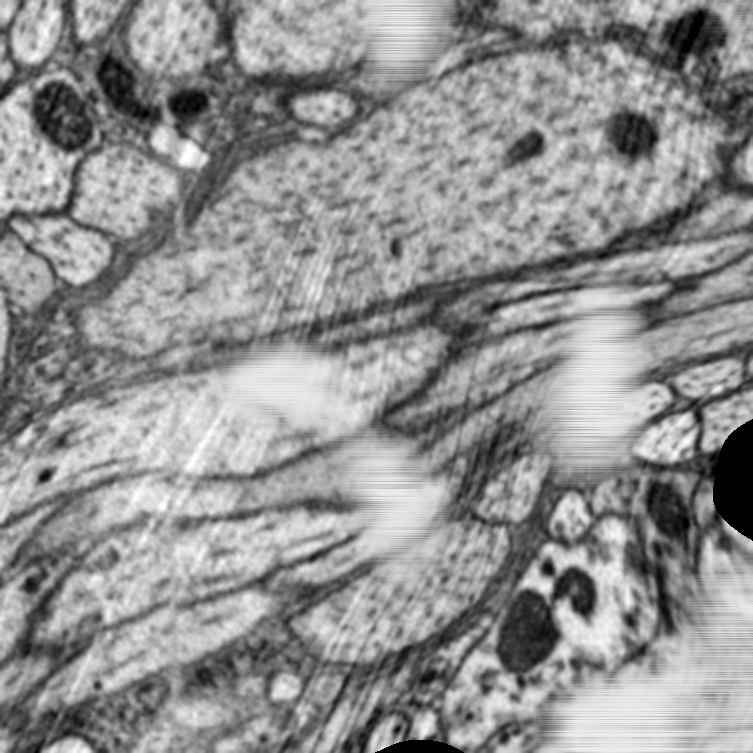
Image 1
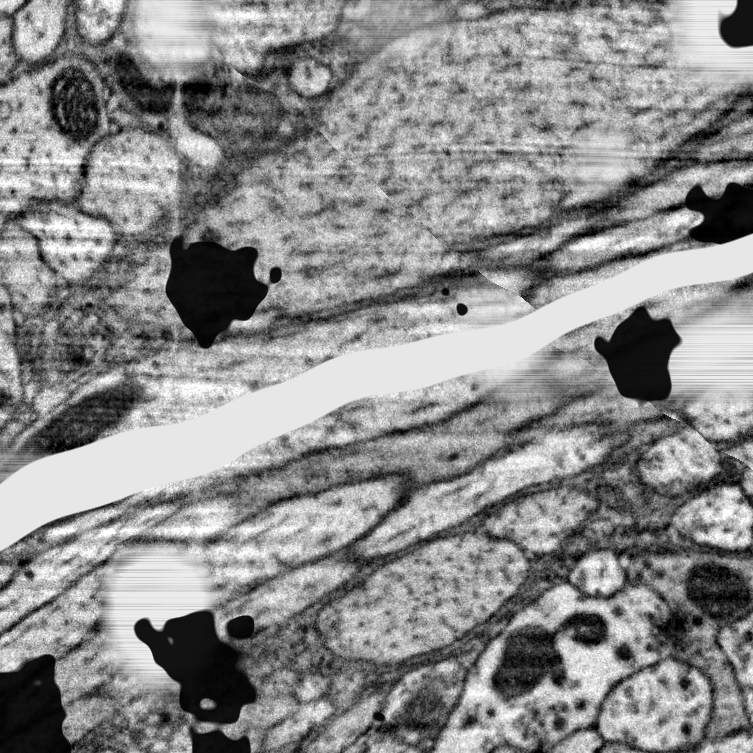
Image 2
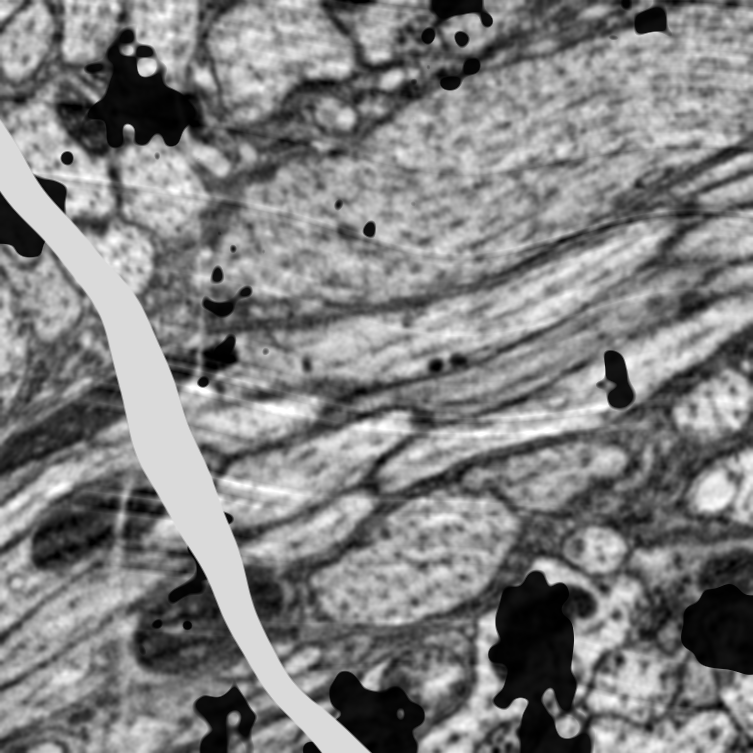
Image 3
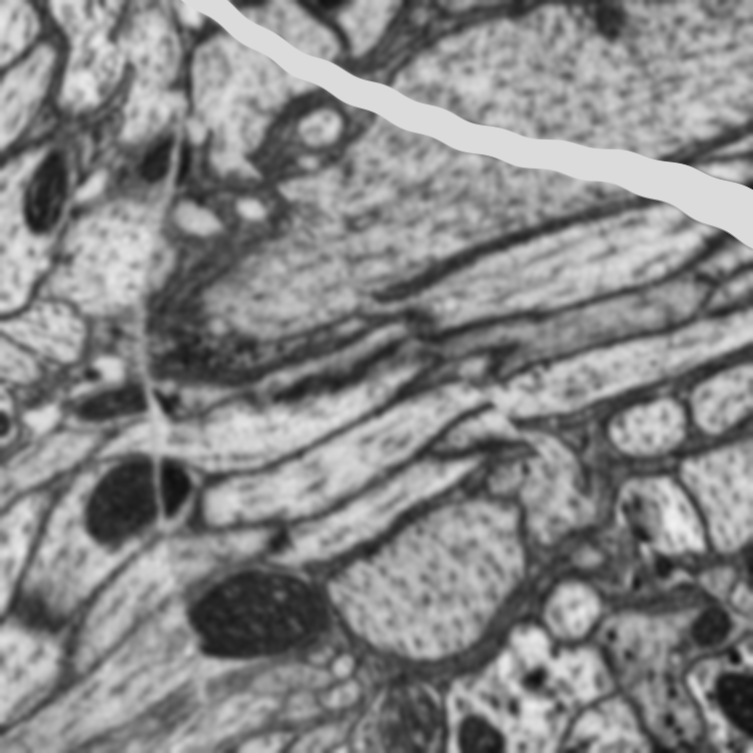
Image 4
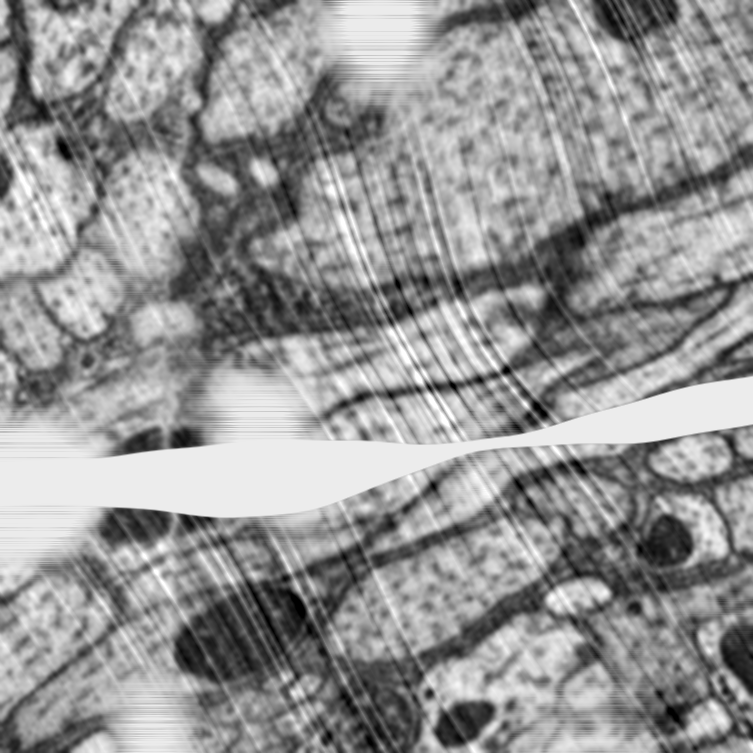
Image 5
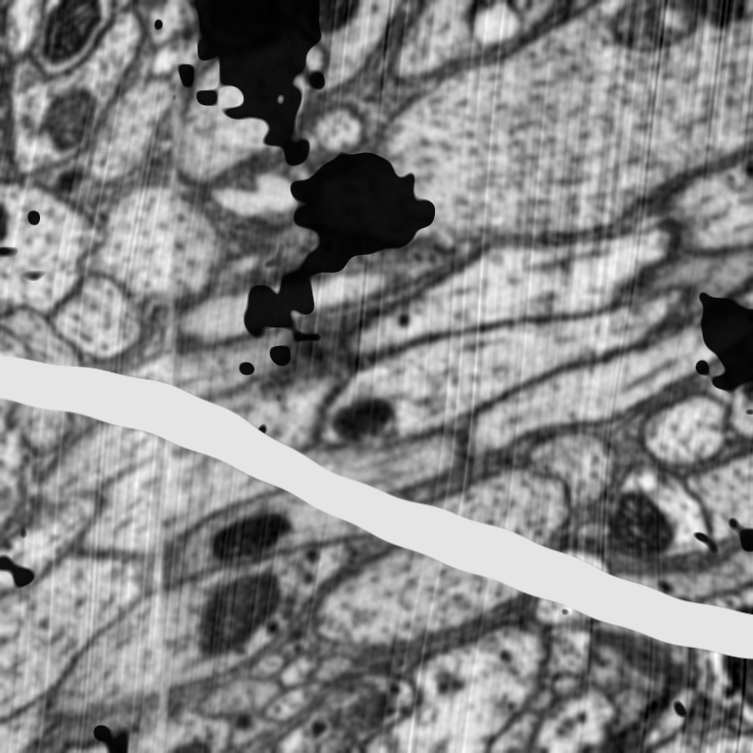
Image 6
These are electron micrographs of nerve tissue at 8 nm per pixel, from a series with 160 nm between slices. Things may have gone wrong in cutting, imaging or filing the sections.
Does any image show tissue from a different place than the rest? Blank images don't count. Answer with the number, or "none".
none

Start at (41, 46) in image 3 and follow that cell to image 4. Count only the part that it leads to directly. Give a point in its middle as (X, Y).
(22, 89)

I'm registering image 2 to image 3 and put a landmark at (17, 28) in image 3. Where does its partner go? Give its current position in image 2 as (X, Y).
(15, 35)

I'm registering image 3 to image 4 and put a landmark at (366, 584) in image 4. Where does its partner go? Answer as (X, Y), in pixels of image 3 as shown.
(362, 563)

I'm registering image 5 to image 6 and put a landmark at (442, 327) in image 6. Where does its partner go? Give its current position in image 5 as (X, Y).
(422, 371)

